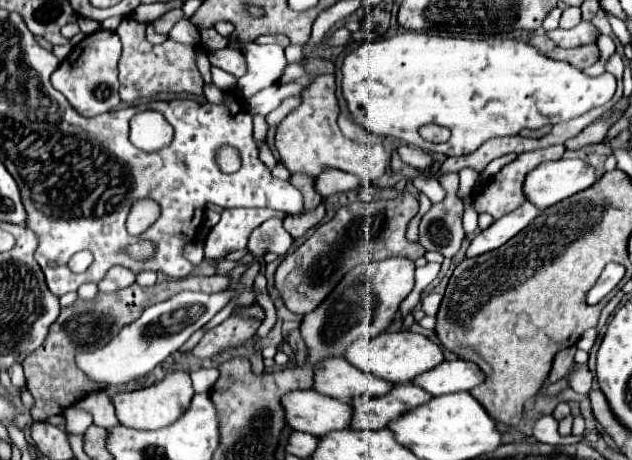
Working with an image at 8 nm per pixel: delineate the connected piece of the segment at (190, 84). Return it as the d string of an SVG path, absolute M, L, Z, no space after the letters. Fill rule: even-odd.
M126 17L116 35L122 41L122 57L118 61L118 79L120 79L120 97L124 103L130 103L140 97L156 97L162 91L172 93L194 93L202 95L204 81L196 69L196 47L182 45L172 39L166 39L162 45L152 45L144 37L144 25Z

